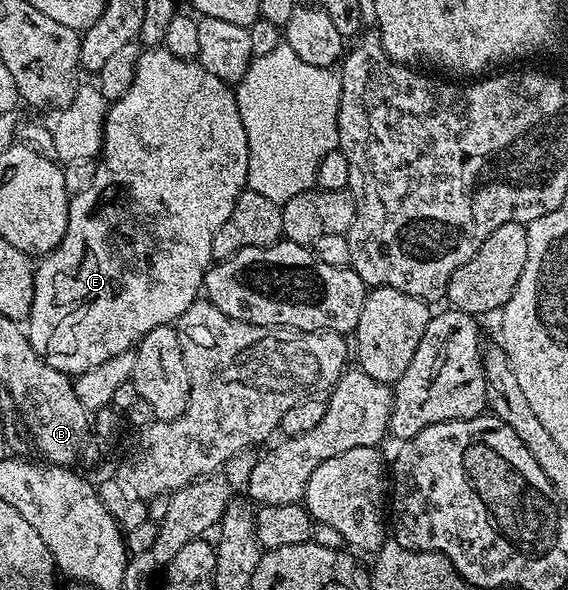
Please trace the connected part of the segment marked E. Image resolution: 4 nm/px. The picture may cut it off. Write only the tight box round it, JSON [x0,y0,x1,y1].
[26,46,248,378]

